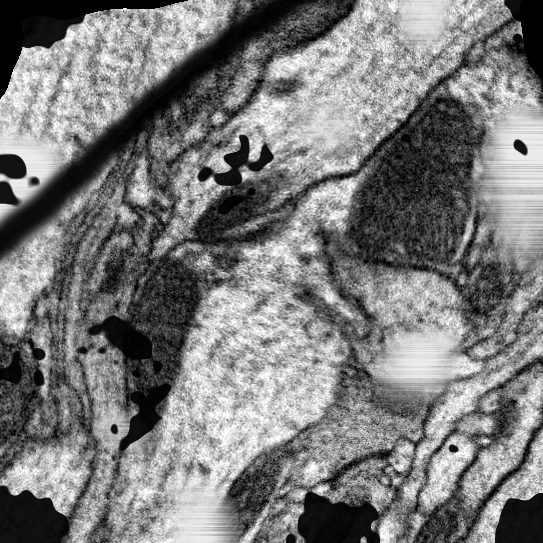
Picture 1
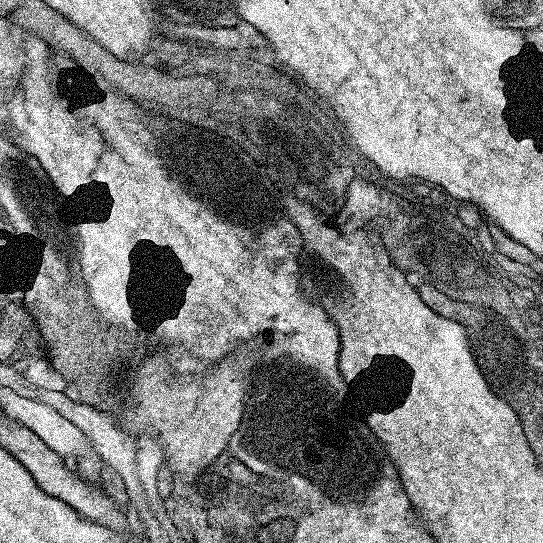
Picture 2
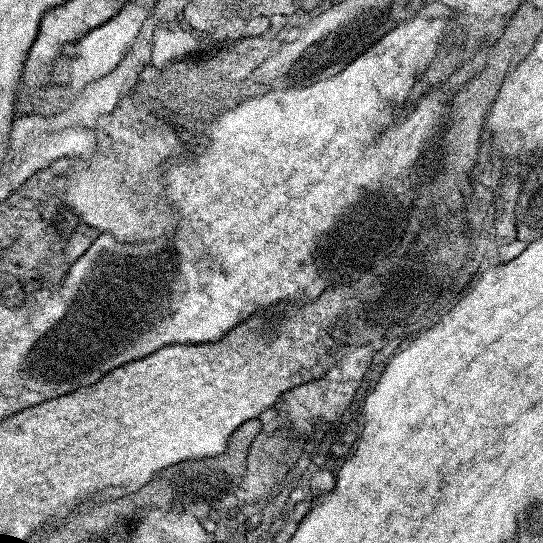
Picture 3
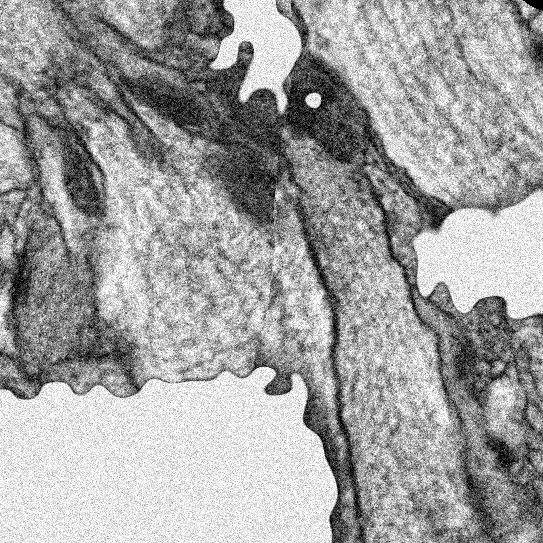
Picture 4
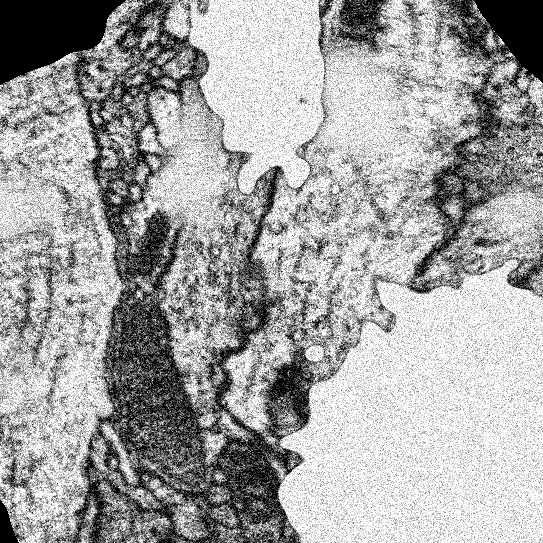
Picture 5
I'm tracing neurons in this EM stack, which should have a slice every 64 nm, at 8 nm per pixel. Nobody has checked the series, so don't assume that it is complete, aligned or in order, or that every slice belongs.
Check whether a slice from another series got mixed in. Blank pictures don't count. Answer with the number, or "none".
none

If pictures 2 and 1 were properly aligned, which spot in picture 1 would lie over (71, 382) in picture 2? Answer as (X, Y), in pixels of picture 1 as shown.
(404, 437)

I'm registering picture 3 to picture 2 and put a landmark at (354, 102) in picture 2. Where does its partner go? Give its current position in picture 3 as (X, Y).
(447, 343)

